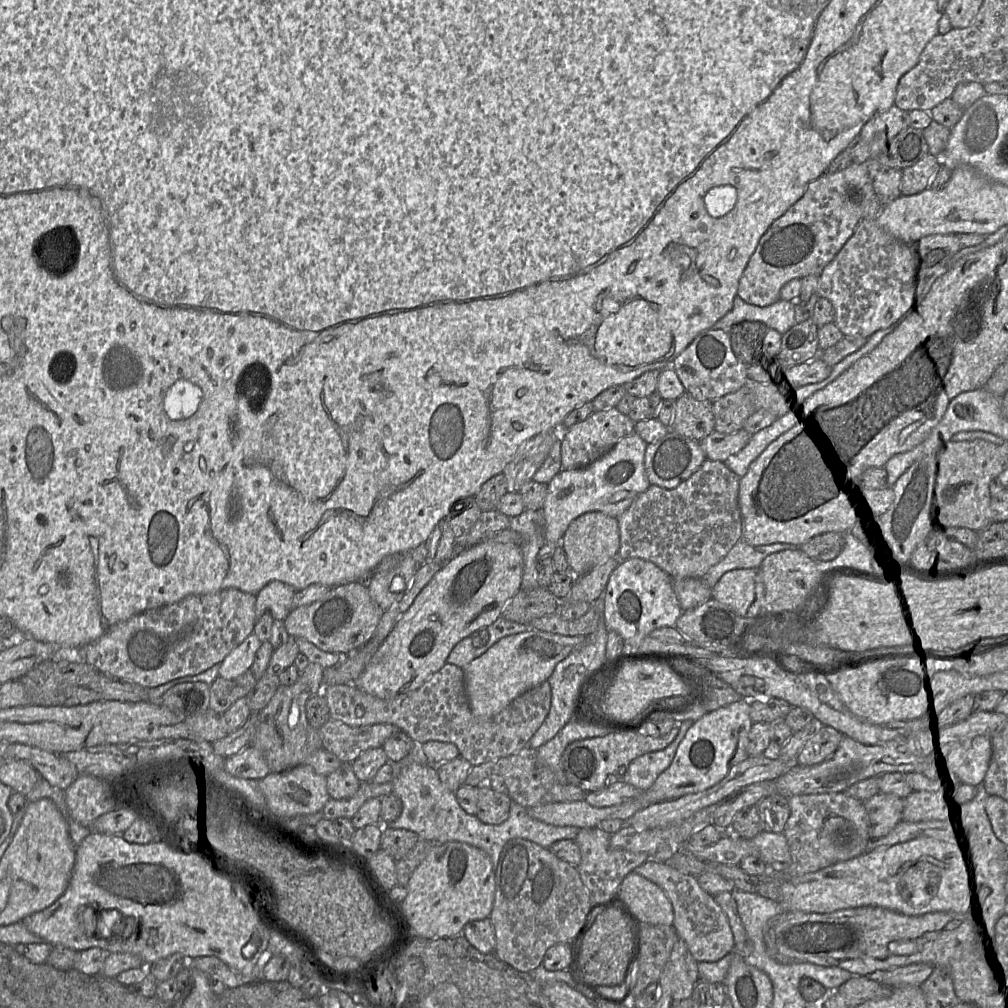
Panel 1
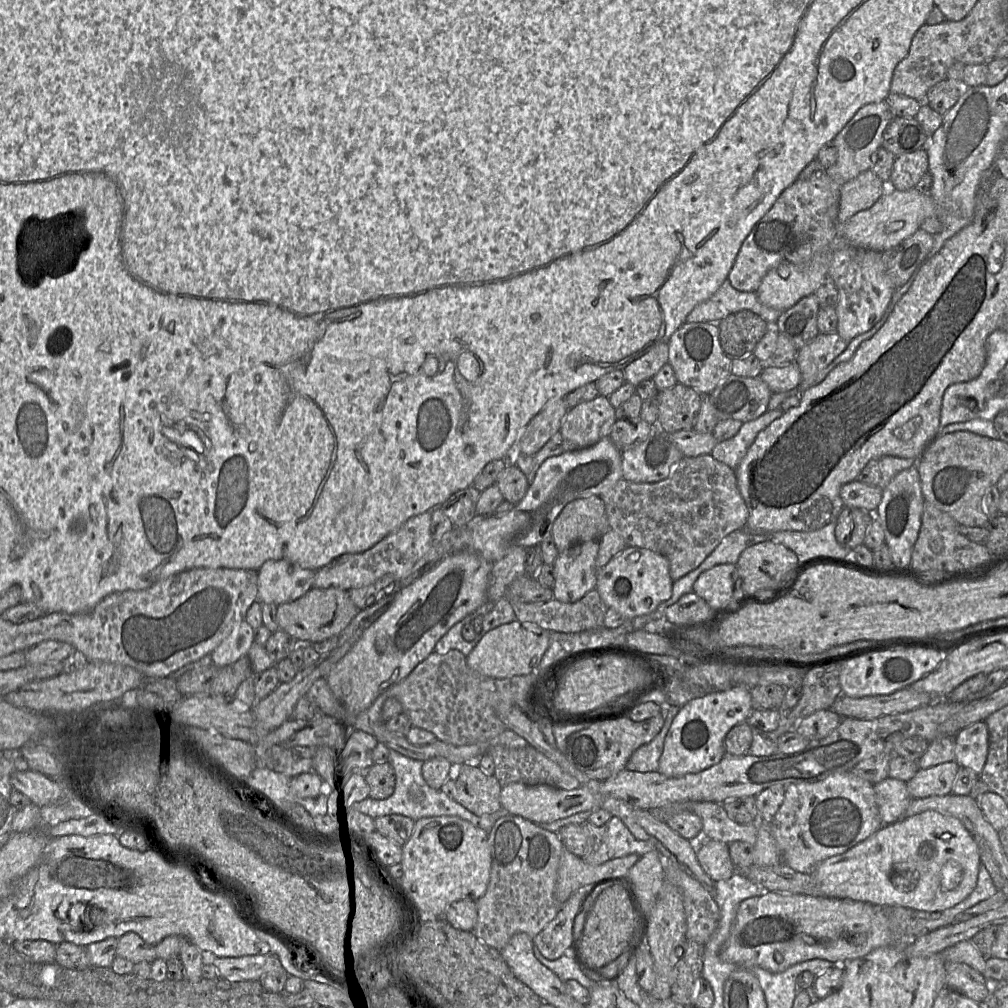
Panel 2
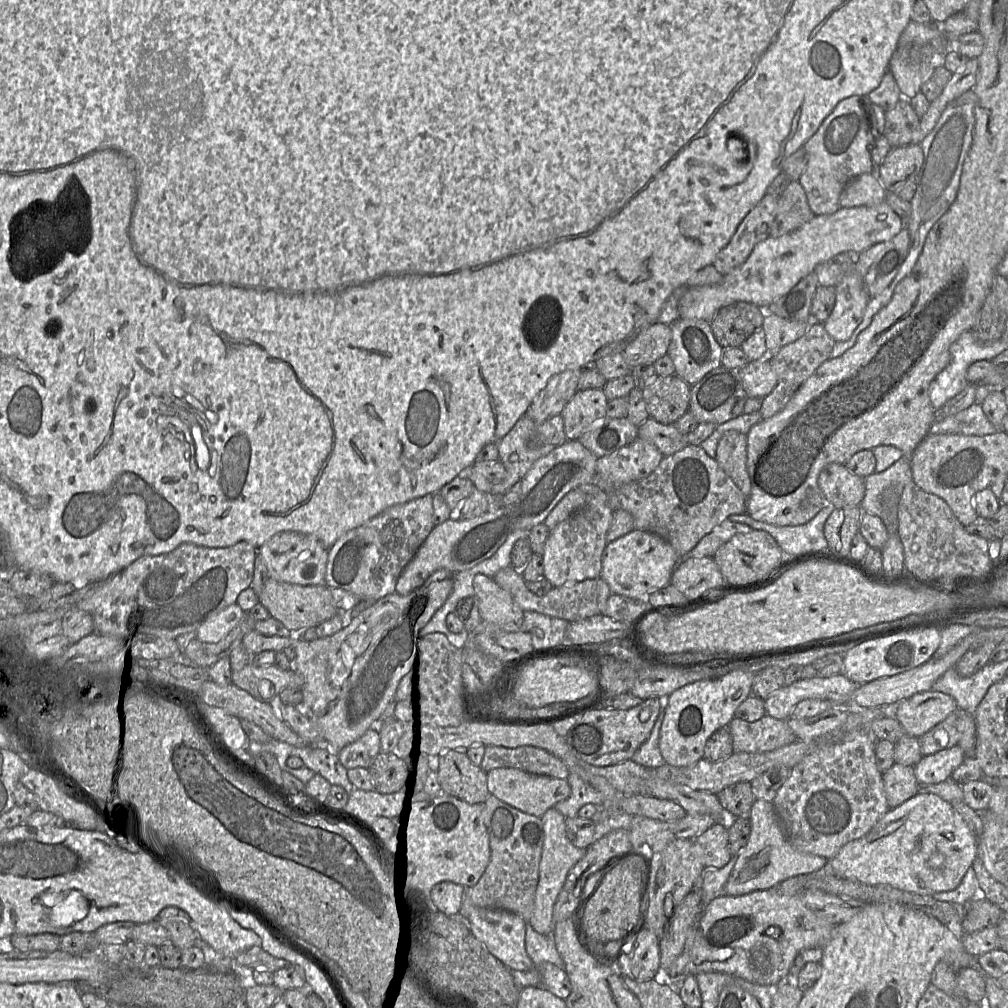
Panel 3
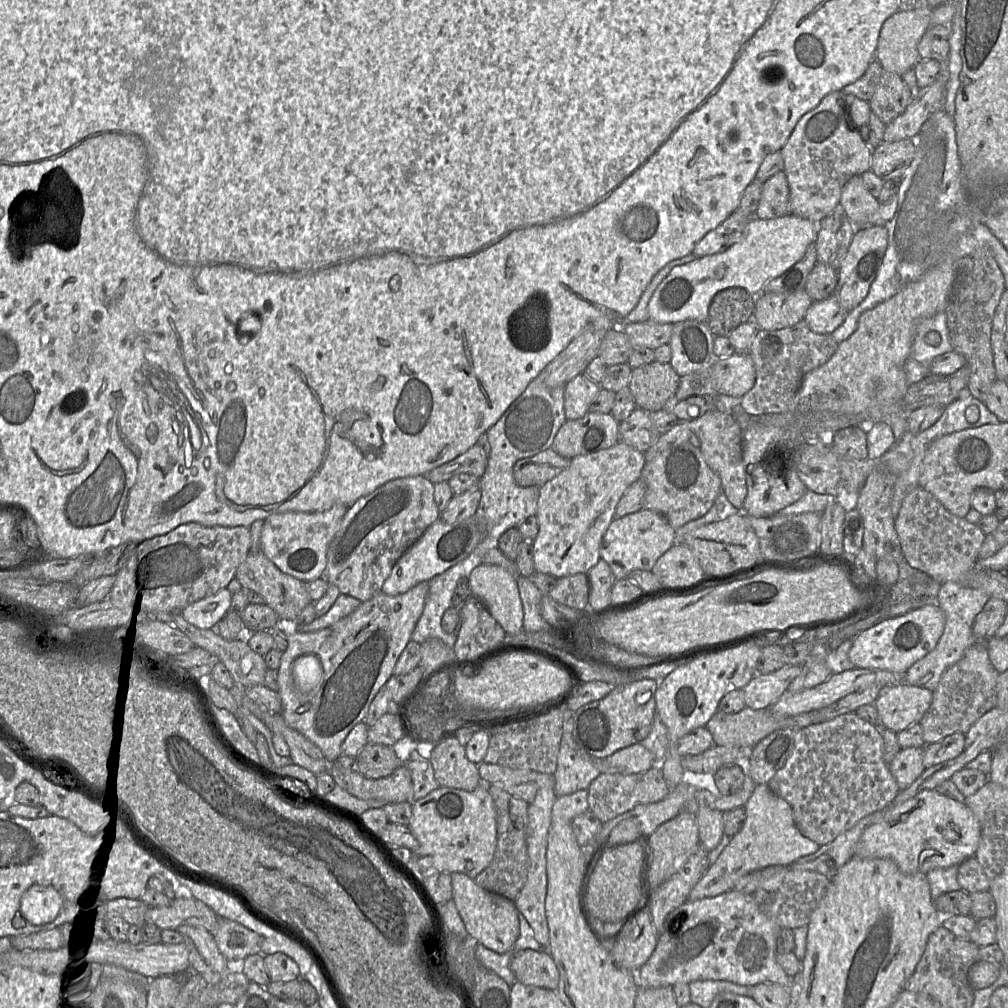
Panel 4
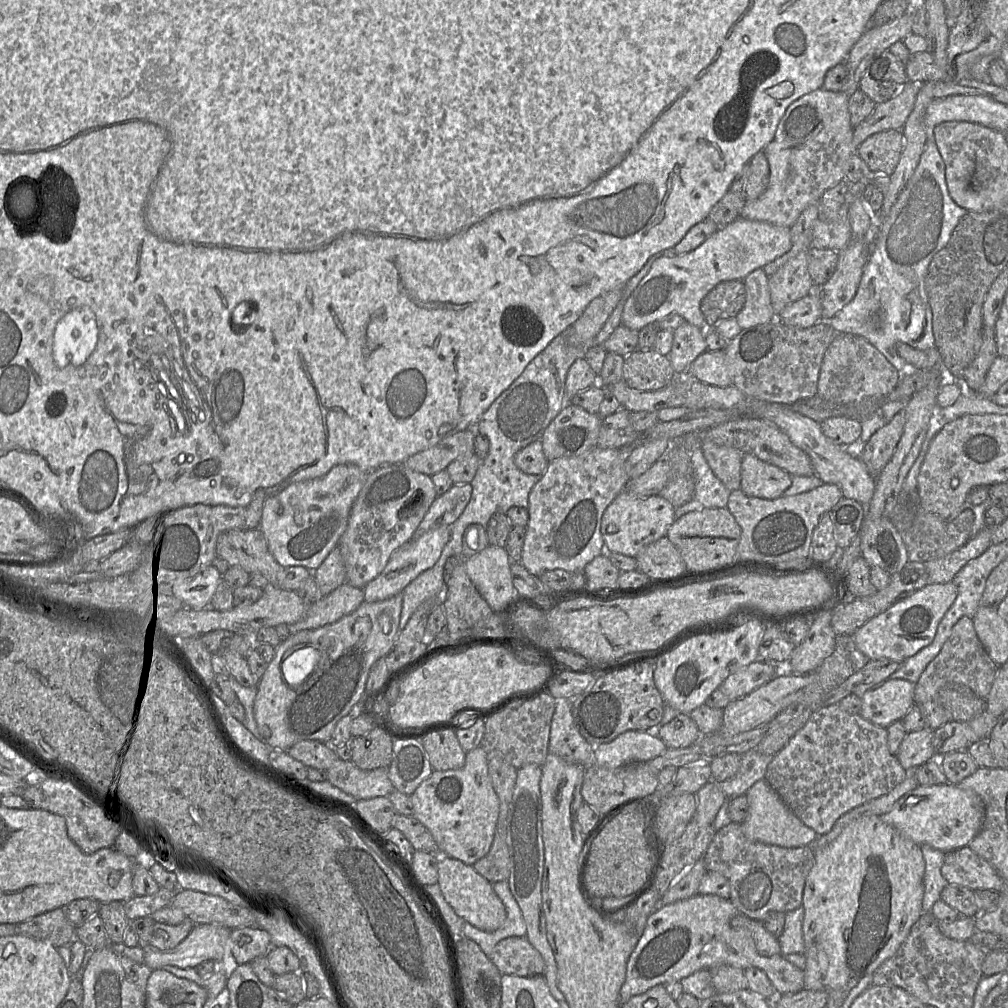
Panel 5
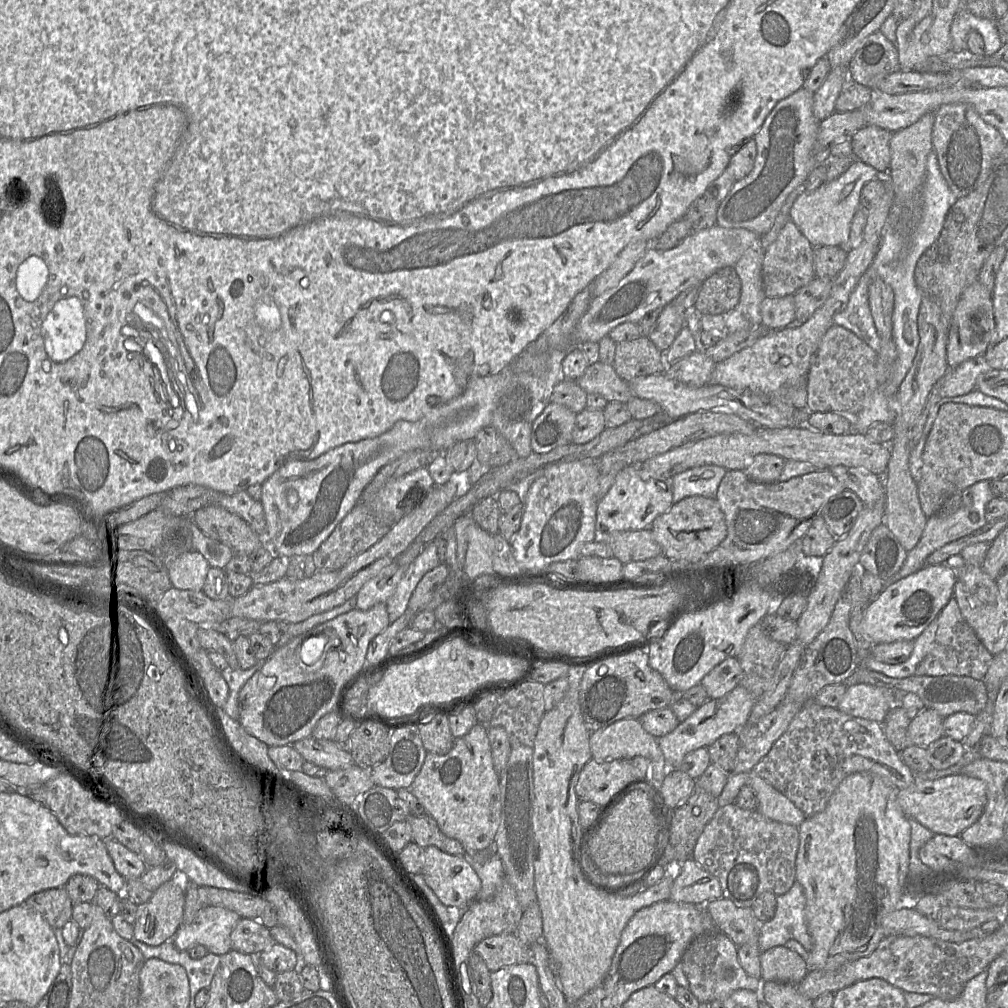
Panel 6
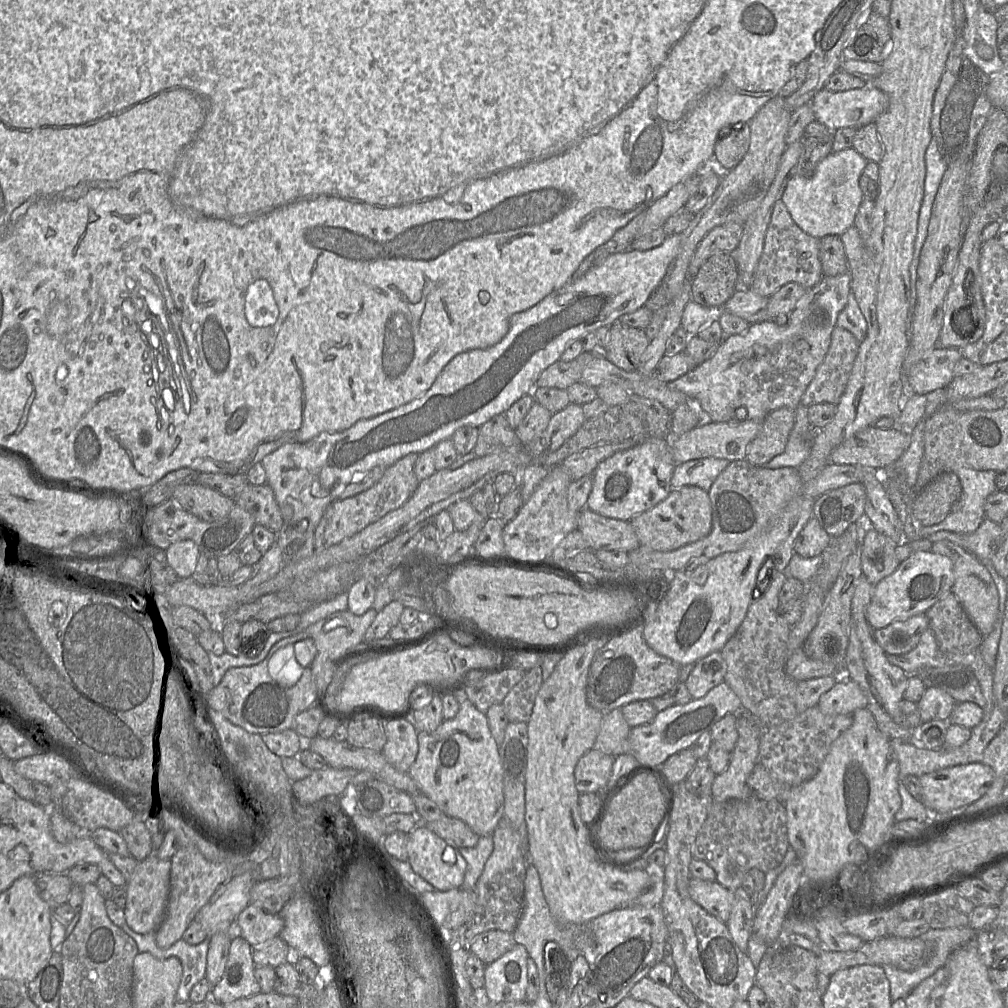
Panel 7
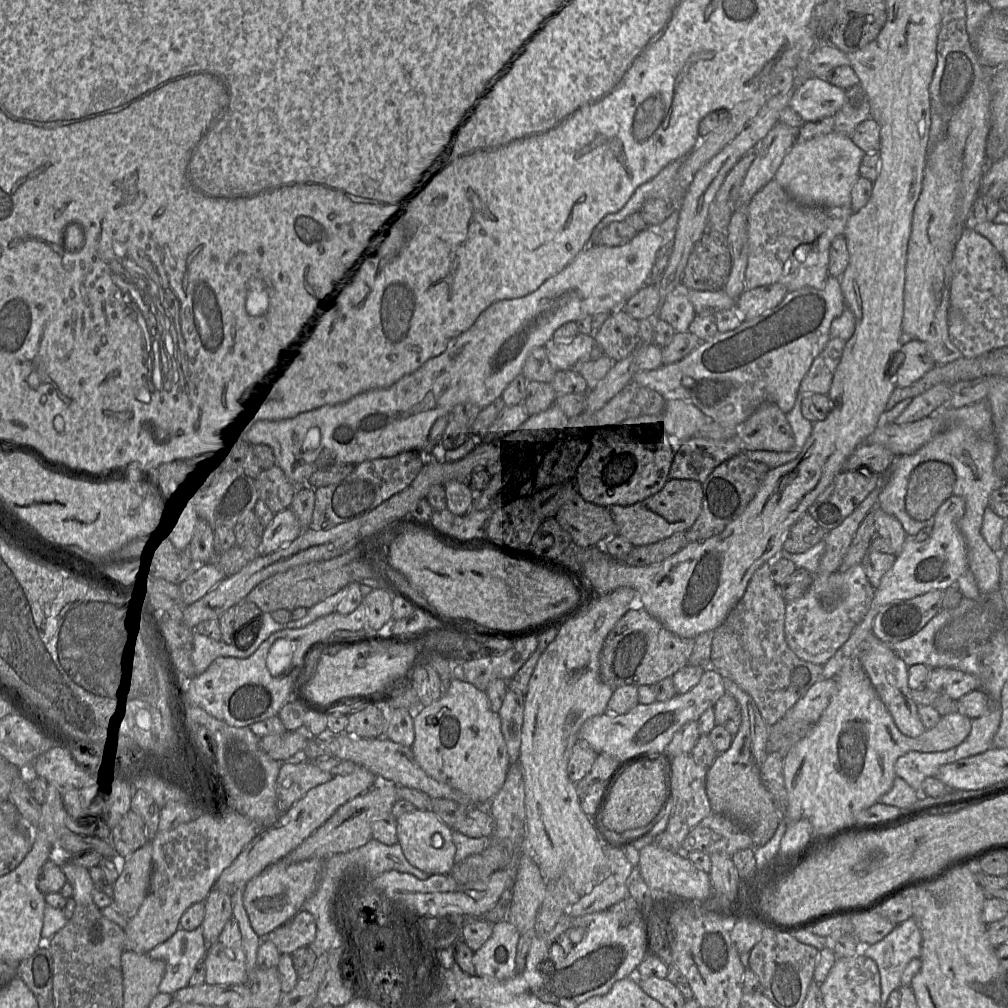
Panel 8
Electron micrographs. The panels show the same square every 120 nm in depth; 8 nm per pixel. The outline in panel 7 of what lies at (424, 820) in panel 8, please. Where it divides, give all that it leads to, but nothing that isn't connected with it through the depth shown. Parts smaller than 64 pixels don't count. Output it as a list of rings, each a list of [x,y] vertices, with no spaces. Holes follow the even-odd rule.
[[[418,824],[407,834],[408,862],[412,869],[436,890],[448,891],[463,884],[467,863],[459,848],[447,843],[424,825]]]

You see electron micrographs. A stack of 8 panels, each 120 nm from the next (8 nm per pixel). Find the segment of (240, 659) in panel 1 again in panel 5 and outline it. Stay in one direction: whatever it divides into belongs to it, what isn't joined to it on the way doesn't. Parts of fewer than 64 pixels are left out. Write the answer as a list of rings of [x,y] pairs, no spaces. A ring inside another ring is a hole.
[[[213,565],[203,569],[194,580],[174,587],[173,596],[189,609],[200,611],[211,606],[212,597],[223,576]]]

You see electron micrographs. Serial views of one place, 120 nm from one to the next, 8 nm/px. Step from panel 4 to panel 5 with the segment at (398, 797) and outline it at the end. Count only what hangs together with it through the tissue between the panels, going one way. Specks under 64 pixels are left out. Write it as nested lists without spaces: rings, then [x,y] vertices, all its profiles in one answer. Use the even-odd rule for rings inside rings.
[[[338,760],[327,771],[328,781],[358,800],[389,796],[395,789],[387,768],[361,770],[351,761]]]

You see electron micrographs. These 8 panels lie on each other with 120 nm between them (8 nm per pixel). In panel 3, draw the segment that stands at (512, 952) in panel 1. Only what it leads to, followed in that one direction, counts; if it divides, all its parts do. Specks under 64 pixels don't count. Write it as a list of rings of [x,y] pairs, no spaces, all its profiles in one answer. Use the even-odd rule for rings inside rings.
[[[490,795],[484,803],[490,862],[478,883],[465,888],[459,912],[468,918],[473,907],[499,909],[517,914],[528,923],[534,911],[539,882],[539,865],[545,841],[543,822],[541,818],[524,813],[494,795]]]

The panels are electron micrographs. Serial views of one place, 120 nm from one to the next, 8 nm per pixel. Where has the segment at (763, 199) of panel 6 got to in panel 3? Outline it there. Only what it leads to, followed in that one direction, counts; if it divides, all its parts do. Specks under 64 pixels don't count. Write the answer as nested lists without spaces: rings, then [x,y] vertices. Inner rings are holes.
[[[851,96],[841,100],[823,120],[816,132],[802,148],[808,154],[807,166],[798,182],[805,190],[808,204],[815,215],[833,214],[839,210],[839,198],[845,186],[854,178],[875,171],[871,158],[871,146],[875,137],[883,134],[886,111],[877,106],[867,96]]]

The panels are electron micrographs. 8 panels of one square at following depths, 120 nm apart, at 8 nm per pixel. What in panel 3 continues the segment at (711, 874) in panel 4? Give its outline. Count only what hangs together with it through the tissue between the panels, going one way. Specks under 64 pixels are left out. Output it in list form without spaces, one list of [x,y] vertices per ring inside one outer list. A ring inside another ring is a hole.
[[[755,799],[750,824],[748,843],[734,856],[736,861],[725,885],[724,896],[741,896],[773,889],[783,880],[818,871],[827,861],[823,857],[800,852],[792,846],[772,802]]]

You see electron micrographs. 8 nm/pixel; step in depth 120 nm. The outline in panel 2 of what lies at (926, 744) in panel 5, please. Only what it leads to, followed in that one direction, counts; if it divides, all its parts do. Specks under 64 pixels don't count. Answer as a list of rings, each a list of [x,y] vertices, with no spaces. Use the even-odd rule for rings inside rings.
[[[890,777],[877,783],[874,792],[883,825],[898,821],[911,801],[907,783]]]

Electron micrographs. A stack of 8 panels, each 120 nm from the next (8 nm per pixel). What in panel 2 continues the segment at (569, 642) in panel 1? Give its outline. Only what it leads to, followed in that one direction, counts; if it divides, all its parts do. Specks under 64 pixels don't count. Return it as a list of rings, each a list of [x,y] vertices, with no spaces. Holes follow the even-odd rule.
[[[514,622],[498,626],[485,633],[467,657],[468,666],[481,675],[491,678],[510,678],[518,675],[538,673],[541,660],[548,649],[550,631],[535,623]]]

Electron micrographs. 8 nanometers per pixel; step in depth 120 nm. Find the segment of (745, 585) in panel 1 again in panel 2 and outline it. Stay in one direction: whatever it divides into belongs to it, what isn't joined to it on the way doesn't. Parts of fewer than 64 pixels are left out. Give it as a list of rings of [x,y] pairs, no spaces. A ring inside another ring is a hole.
[[[720,564],[700,574],[693,592],[703,598],[714,610],[731,614],[749,598],[744,594],[736,564]]]

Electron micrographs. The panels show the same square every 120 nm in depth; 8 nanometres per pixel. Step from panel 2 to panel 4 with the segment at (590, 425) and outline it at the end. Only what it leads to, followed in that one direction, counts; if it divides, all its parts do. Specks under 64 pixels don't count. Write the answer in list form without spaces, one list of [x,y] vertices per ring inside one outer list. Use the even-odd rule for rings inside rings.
[[[584,373],[575,376],[565,385],[564,411],[567,420],[582,418],[589,412],[589,405],[601,387]]]

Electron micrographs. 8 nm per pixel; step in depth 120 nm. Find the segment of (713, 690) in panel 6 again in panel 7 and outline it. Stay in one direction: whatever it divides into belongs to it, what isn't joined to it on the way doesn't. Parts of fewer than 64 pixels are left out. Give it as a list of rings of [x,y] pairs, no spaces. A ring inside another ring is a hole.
[[[712,652],[696,662],[684,684],[693,699],[701,698],[724,682],[726,669],[727,665],[721,653]]]

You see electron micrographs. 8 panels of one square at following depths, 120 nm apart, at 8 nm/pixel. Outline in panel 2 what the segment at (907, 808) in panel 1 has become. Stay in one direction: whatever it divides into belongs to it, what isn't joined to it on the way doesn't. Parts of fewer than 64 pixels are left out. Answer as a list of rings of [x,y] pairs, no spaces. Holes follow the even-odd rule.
[[[953,760],[927,769],[918,769],[907,783],[911,799],[944,796],[952,793],[955,775],[959,764]]]

